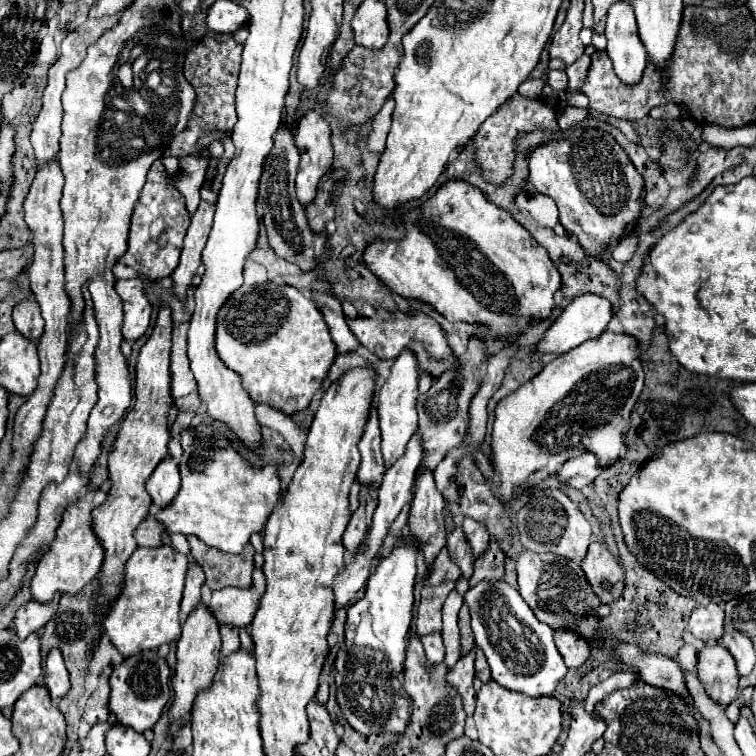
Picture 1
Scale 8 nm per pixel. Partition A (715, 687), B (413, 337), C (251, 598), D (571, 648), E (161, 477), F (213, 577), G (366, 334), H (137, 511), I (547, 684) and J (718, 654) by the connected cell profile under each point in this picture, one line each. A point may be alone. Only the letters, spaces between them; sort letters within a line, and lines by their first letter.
A J
B G
C
D
E
F
H
I

